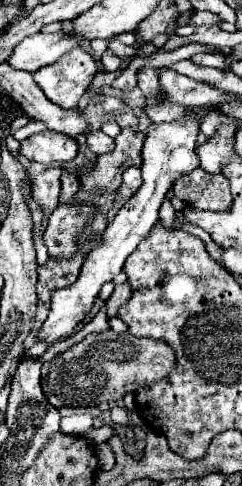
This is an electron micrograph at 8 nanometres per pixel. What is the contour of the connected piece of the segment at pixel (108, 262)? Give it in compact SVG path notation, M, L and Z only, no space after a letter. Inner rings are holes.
M199 106L199 108L189 108L189 110L191 112L185 114L181 120L161 122L161 124L153 124L149 128L145 144L143 144L143 166L141 166L143 186L129 198L129 202L117 212L115 220L107 226L107 230L101 236L101 244L97 244L89 252L87 260L83 262L79 278L71 286L59 288L53 292L51 312L49 312L43 328L39 330L39 340L45 338L47 344L53 344L65 336L71 336L77 330L77 326L83 322L83 318L93 308L93 302L95 302L101 286L105 282L111 282L113 276L117 276L123 270L127 256L137 248L137 244L141 240L145 240L149 236L151 226L159 220L159 216L157 216L159 206L161 206L165 194L169 192L169 188L173 186L173 182L199 166L199 158L195 154L199 124L205 120L205 114L213 112L215 108Z

